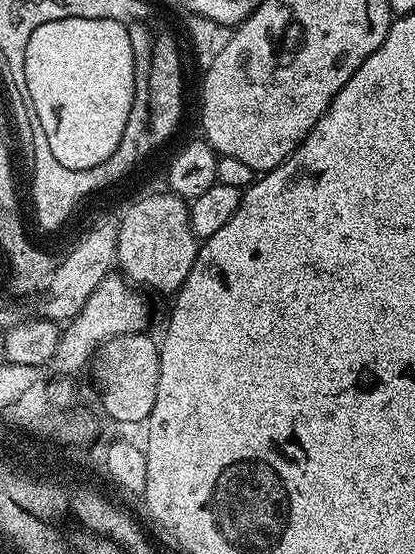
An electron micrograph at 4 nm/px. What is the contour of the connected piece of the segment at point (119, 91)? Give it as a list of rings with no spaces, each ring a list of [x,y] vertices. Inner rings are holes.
[[[58,19],[32,32],[25,58],[27,81],[56,163],[69,169],[91,169],[104,163],[120,147],[132,111],[130,29],[112,19]]]

